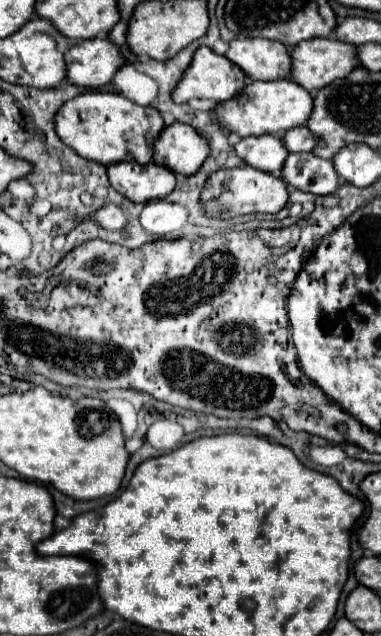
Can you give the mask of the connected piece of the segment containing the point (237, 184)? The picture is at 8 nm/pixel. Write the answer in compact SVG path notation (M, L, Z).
M238 166L232 170L220 170L214 172L214 176L208 176L204 184L204 192L200 194L200 204L204 208L204 214L208 218L236 218L242 214L258 214L258 212L278 212L288 202L288 186L282 178L276 178L272 174L254 170L252 166Z

